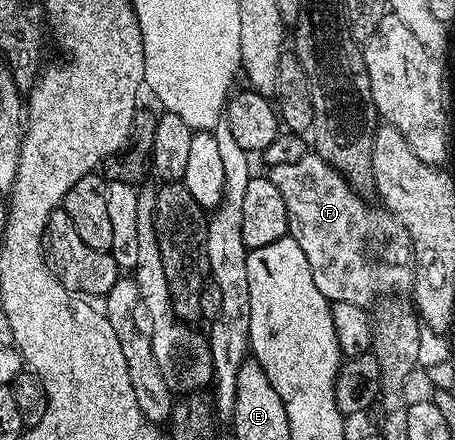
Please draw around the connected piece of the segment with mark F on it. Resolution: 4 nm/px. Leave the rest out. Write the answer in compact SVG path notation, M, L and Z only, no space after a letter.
M312 151L305 152L298 163L271 166L266 176L274 183L274 187L278 187L286 203L289 234L298 243L298 247L302 247L306 263L310 263L310 275L314 275L318 291L322 291L329 303L337 301L372 307L381 299L400 295L396 293L407 294L411 290L414 280L412 240L406 227L402 227L400 220L389 209L363 201L360 198L363 196L348 184L338 170L330 168Z

